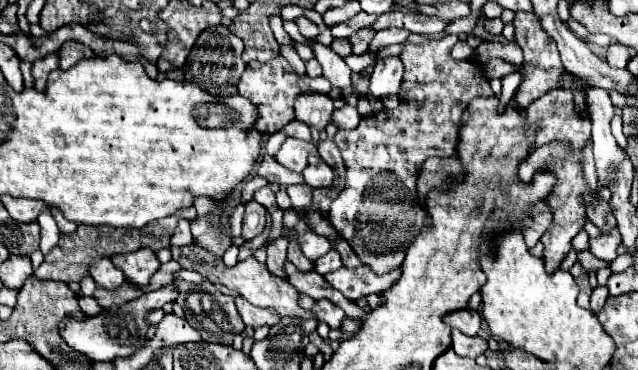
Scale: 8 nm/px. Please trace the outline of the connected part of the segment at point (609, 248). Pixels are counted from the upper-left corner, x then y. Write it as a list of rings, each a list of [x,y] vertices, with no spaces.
[[[612,229],[610,233],[604,233],[596,239],[590,239],[590,251],[604,261],[614,261],[618,257],[618,247],[620,247],[620,233],[618,229]]]

